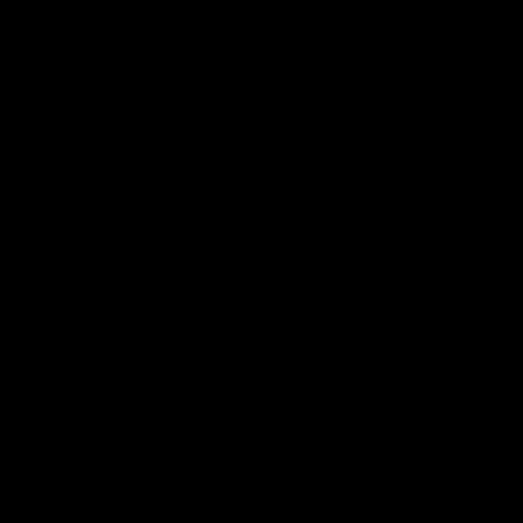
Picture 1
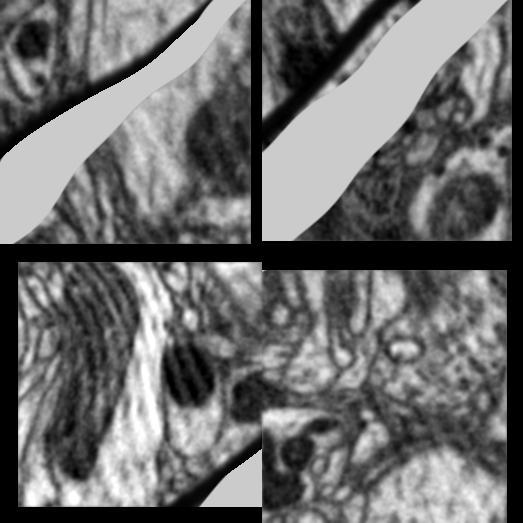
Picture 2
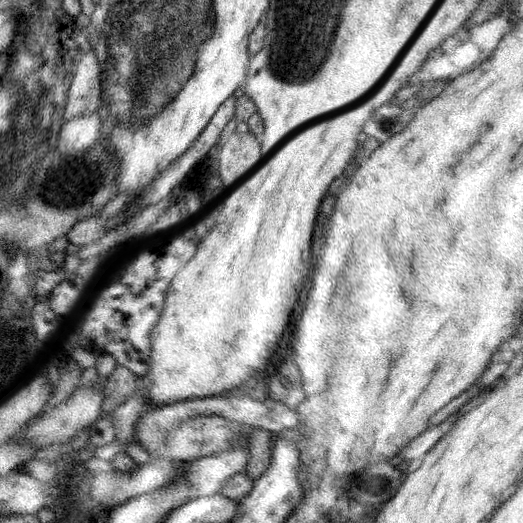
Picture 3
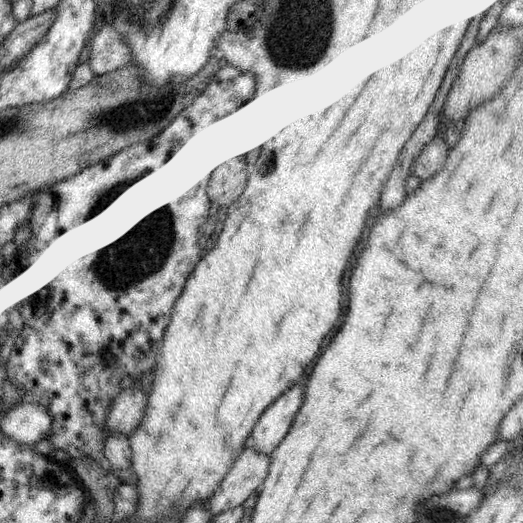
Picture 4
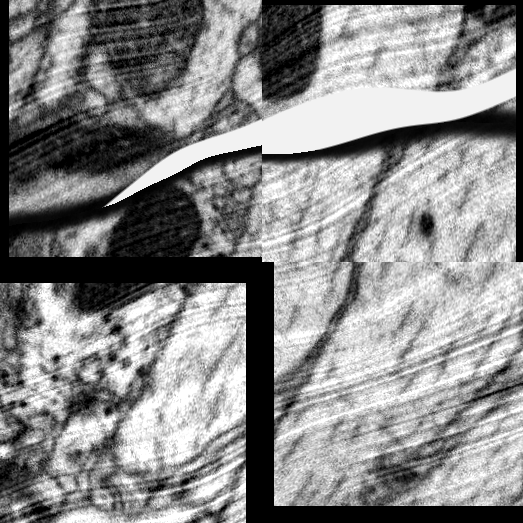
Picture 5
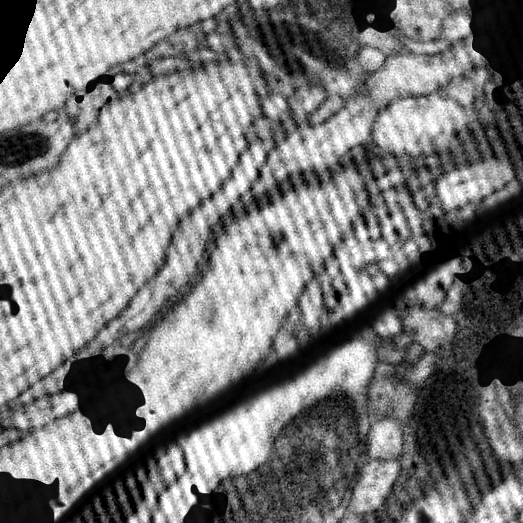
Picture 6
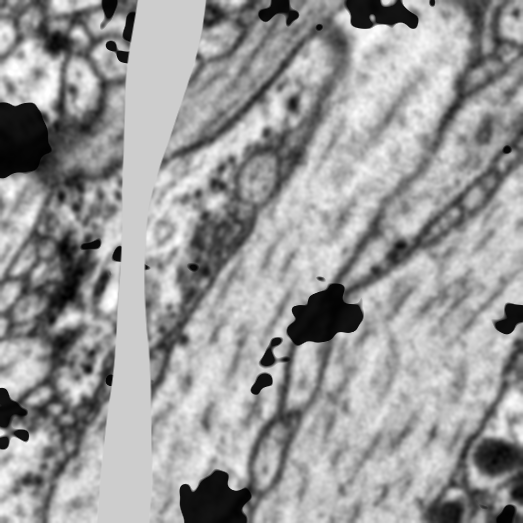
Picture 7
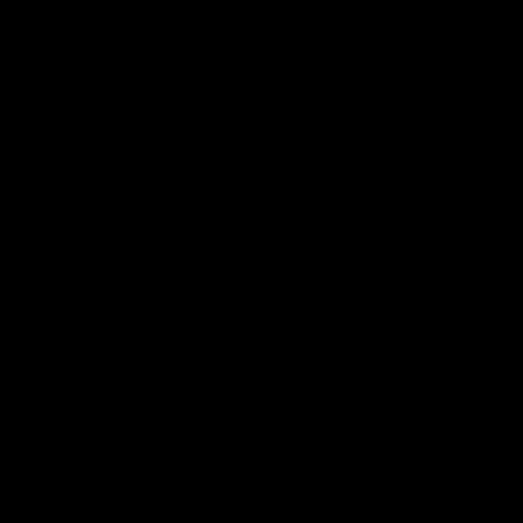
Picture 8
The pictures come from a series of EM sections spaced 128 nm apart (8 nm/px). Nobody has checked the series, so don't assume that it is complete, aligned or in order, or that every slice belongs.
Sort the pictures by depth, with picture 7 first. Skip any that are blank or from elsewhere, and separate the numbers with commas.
7, 4, 5, 3, 6, 2

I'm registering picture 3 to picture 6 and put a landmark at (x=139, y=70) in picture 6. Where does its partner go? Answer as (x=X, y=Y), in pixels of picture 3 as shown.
(x=445, y=411)

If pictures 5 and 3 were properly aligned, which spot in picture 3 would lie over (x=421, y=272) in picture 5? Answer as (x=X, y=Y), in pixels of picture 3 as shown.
(x=390, y=282)

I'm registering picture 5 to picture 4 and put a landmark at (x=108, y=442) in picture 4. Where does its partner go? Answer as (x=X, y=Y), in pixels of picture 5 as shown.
(x=84, y=440)

